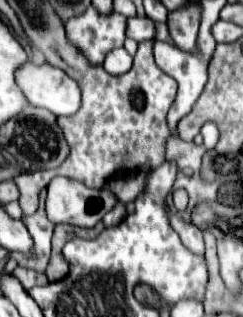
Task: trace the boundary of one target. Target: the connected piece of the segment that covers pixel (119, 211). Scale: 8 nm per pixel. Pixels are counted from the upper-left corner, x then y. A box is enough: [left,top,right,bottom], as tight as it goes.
[102,202,126,228]

